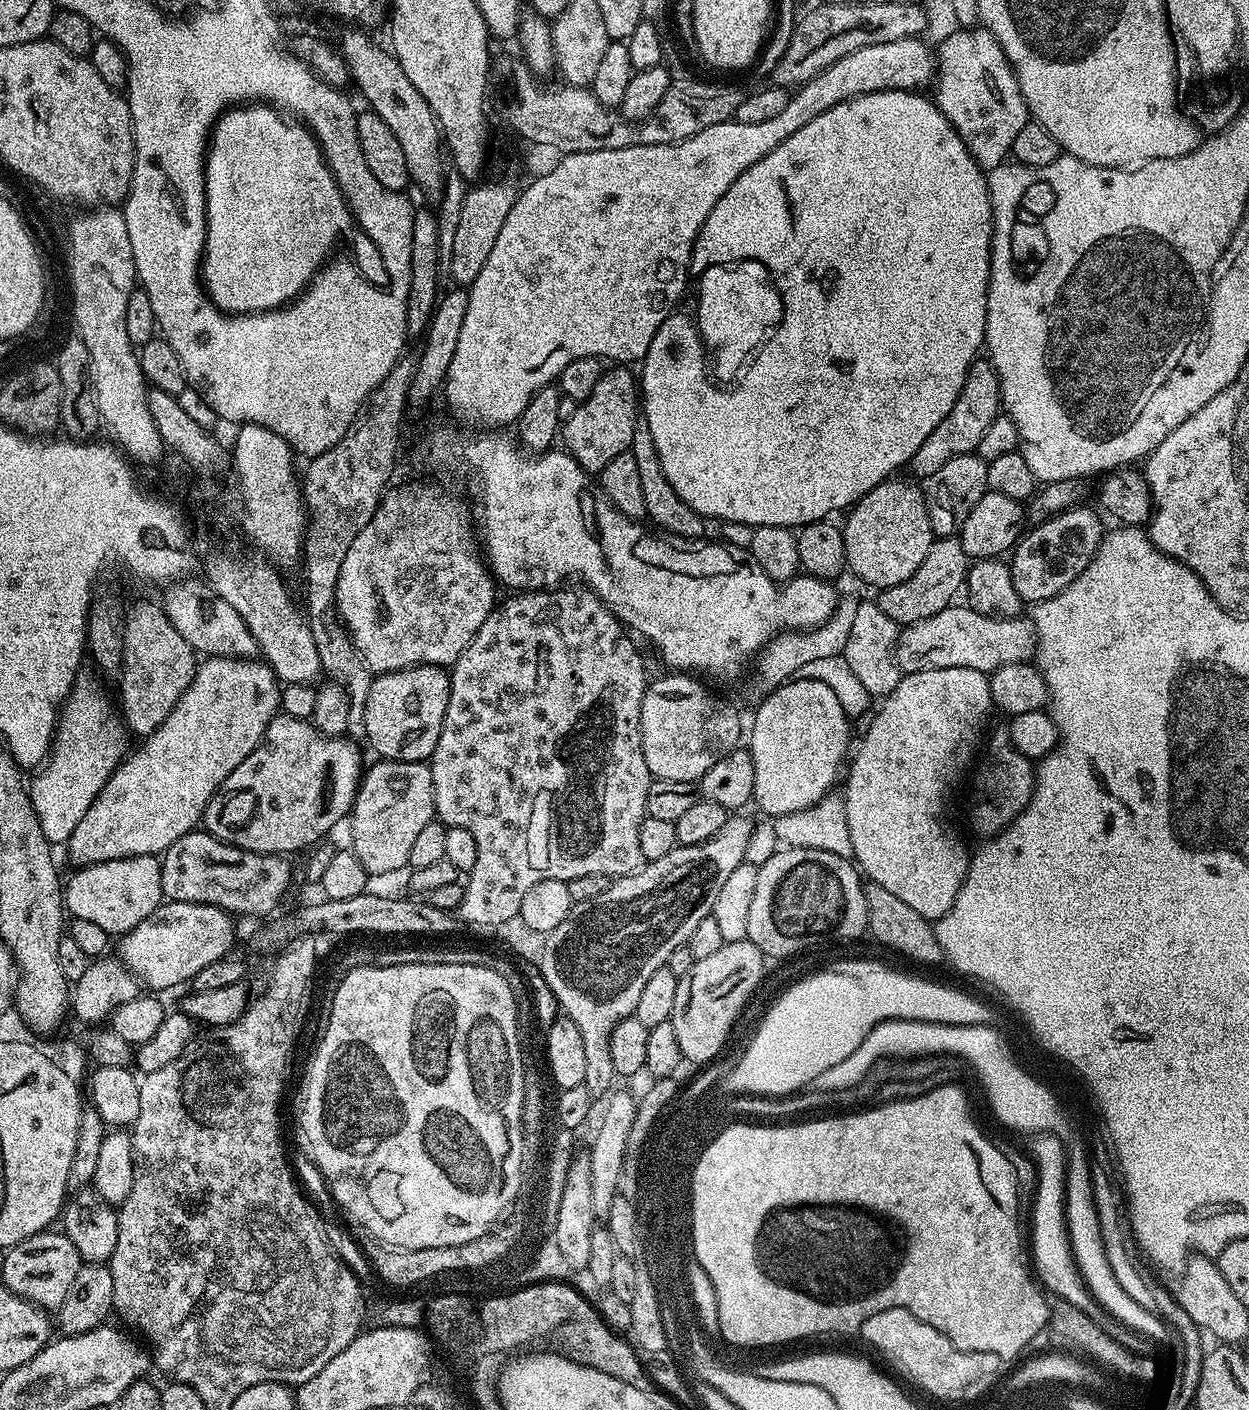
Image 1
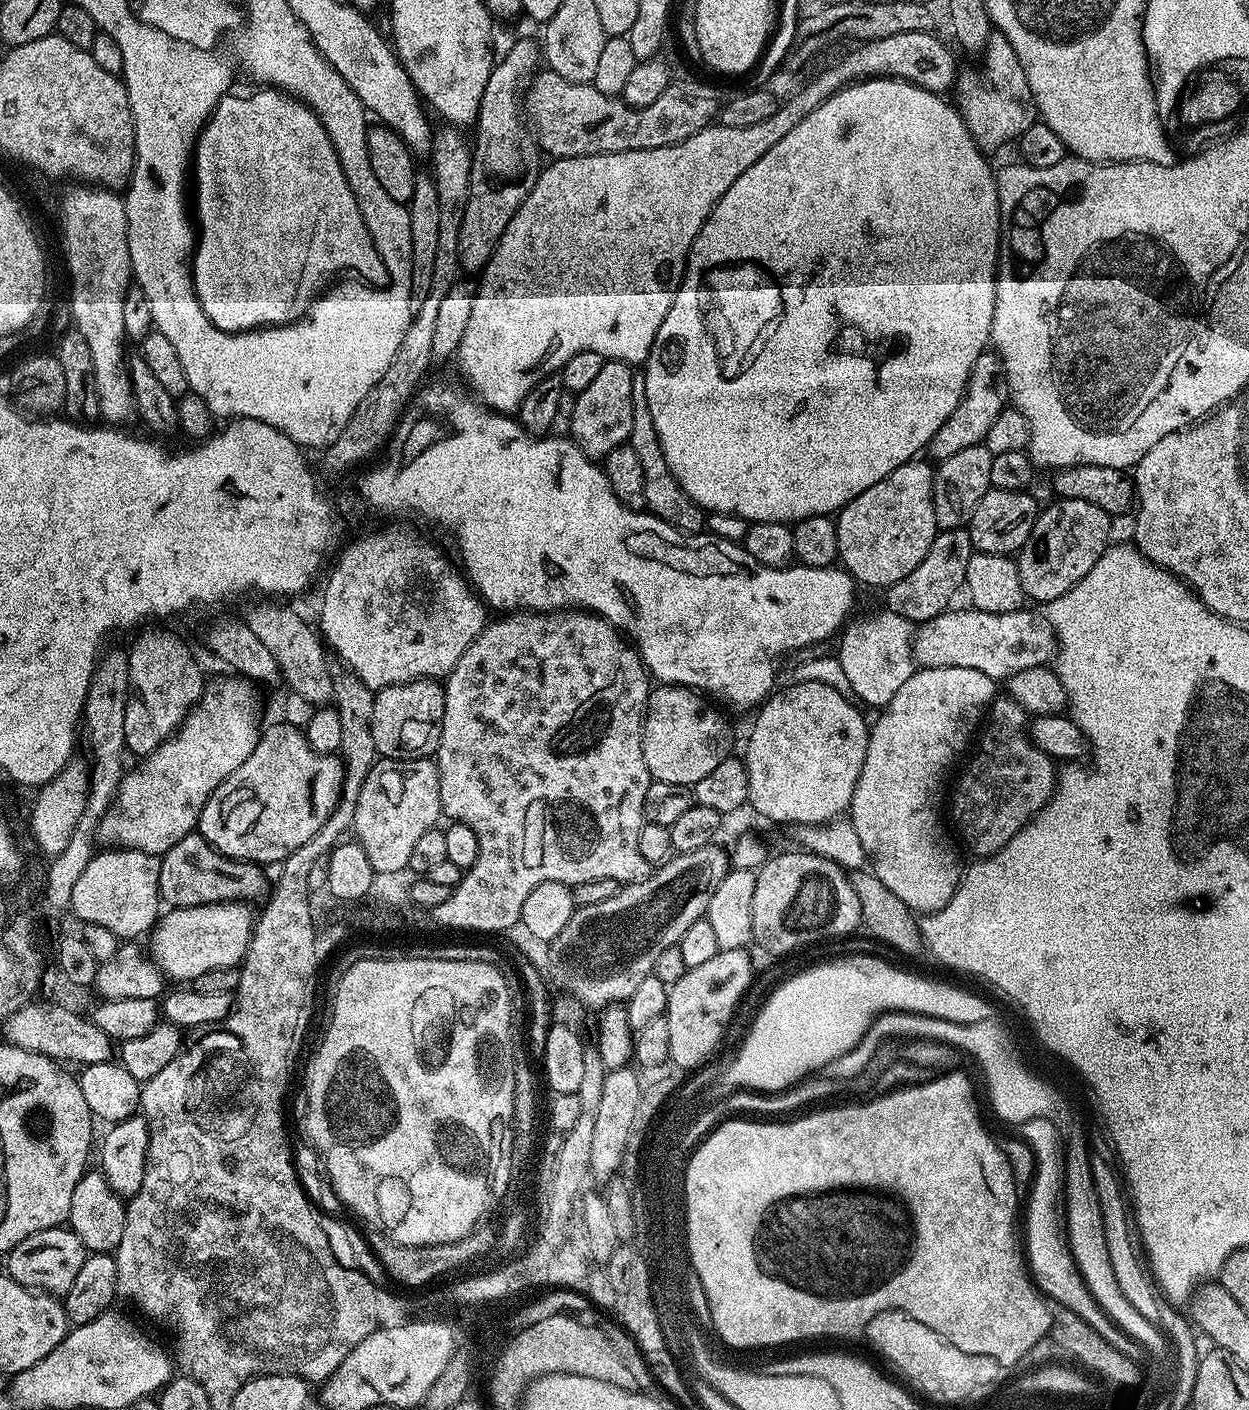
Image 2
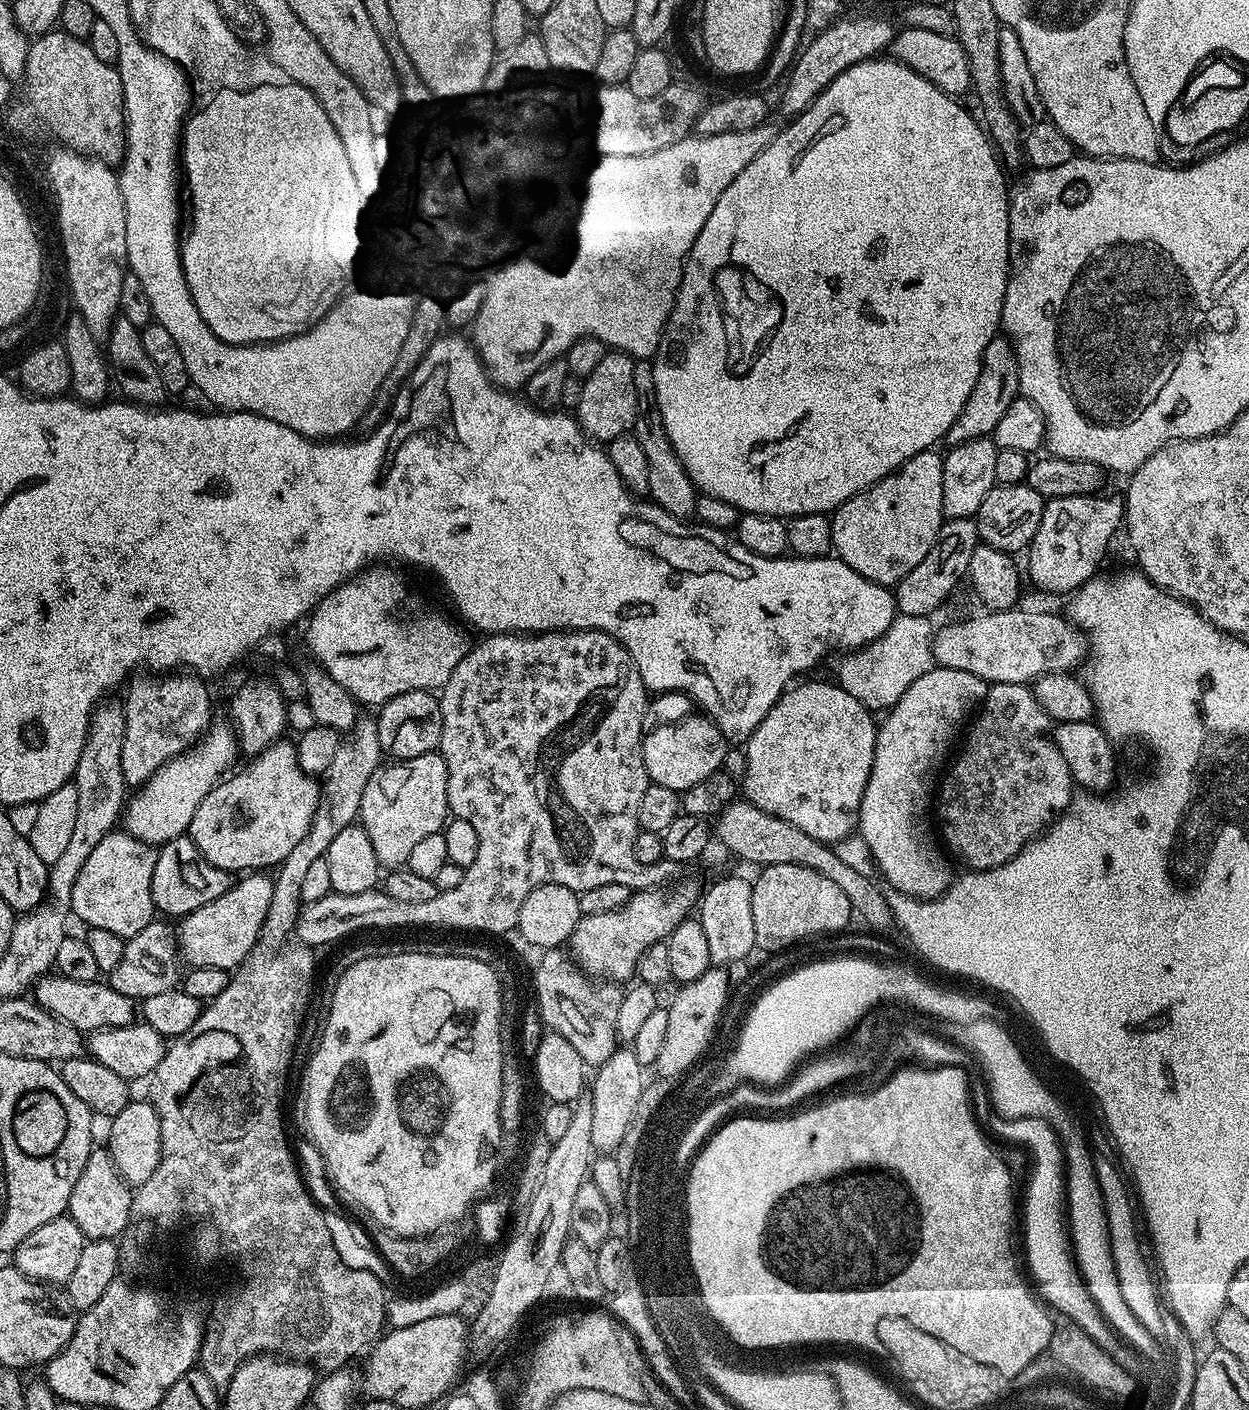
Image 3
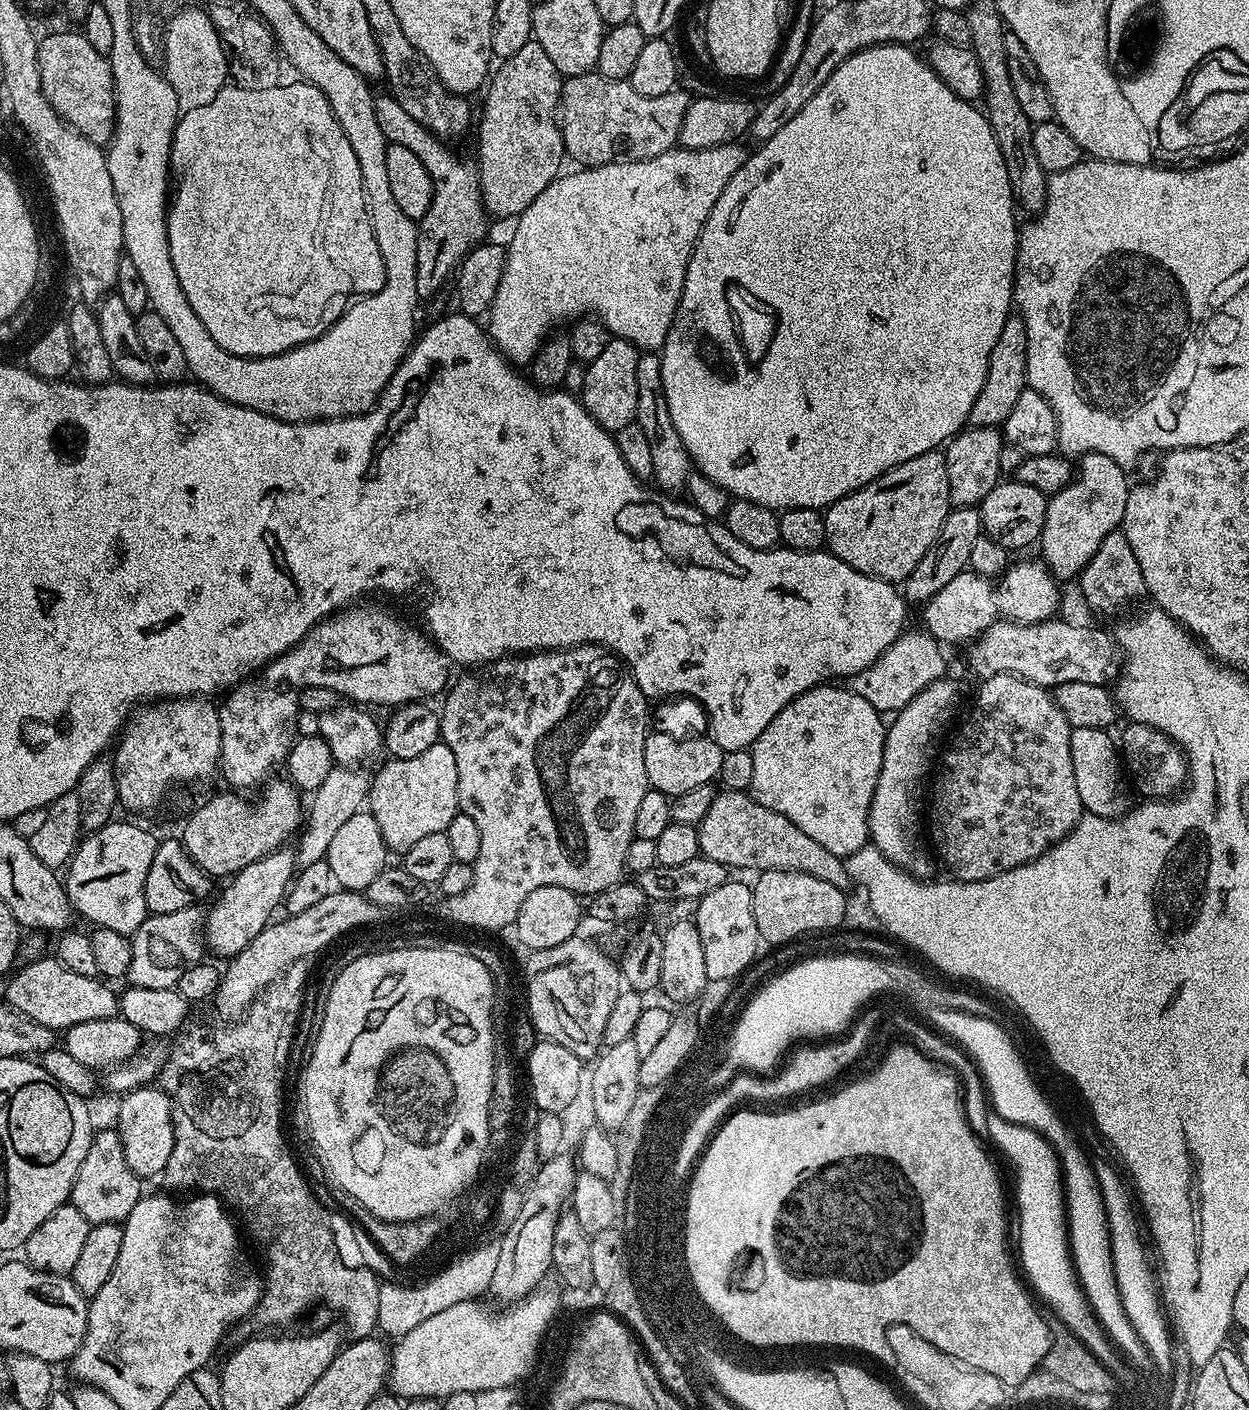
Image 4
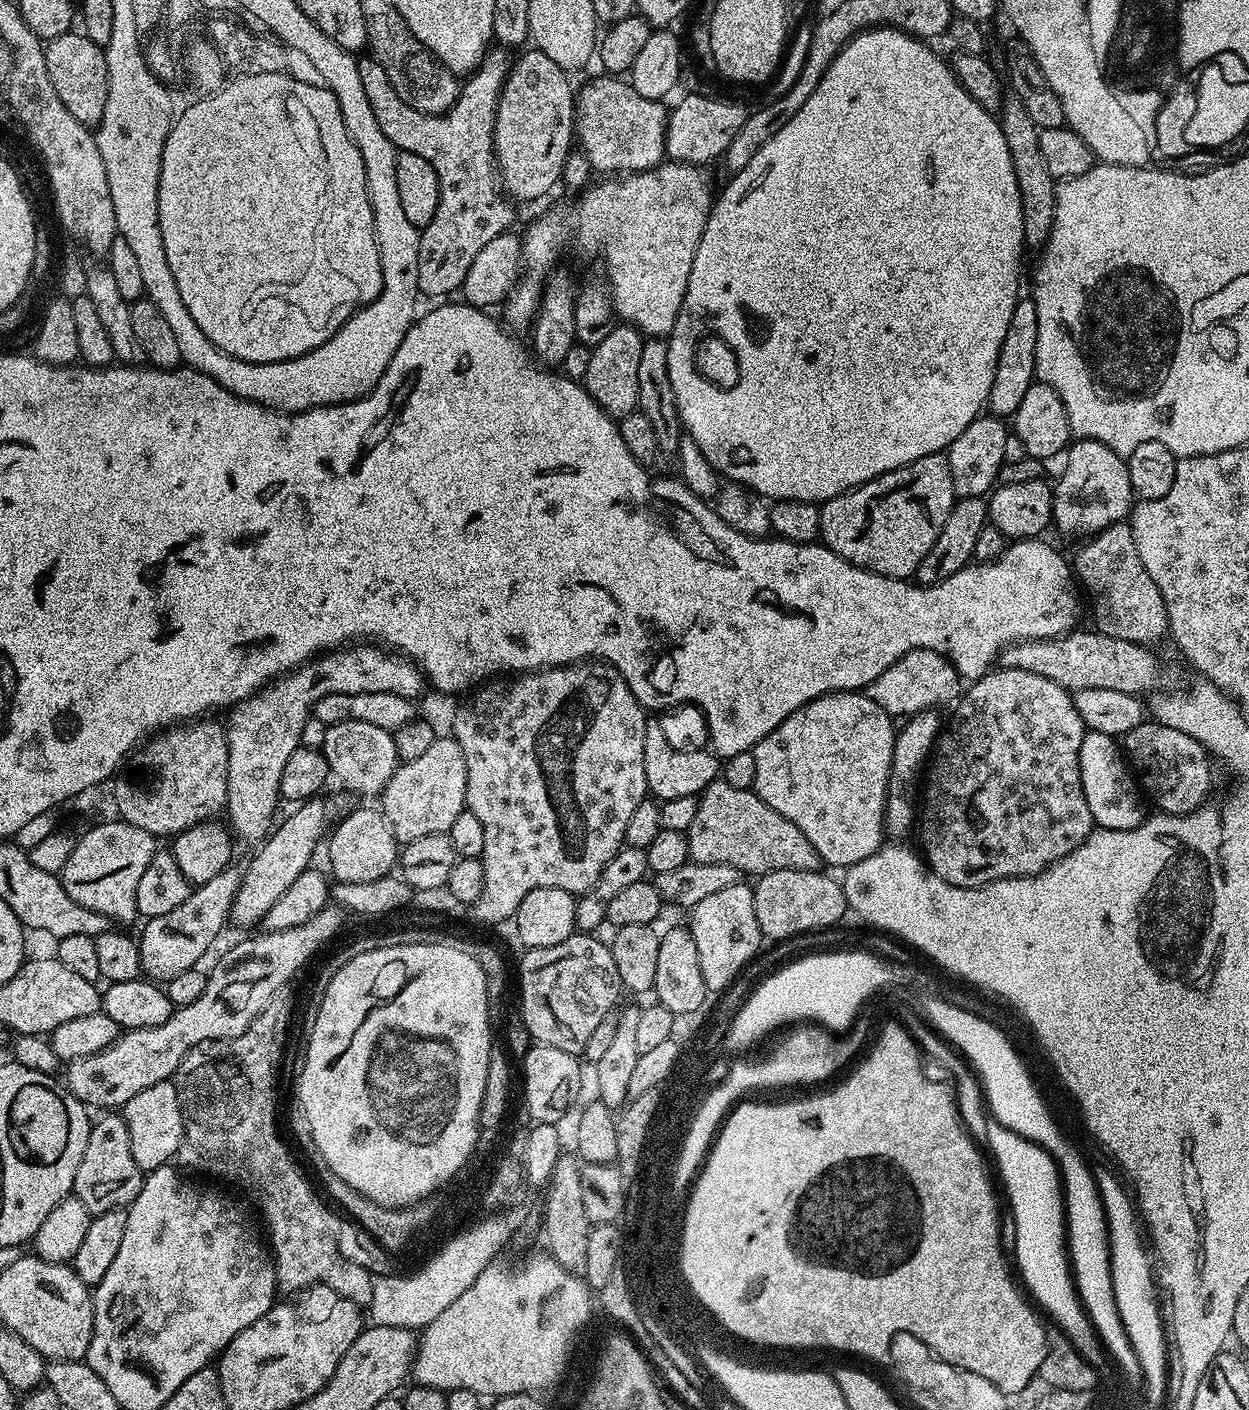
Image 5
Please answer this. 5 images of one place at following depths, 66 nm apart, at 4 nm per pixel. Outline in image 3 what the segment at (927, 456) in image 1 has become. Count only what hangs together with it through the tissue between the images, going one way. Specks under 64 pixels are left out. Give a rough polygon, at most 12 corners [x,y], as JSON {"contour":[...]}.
{"contour":[[998,334],[950,426],[949,445],[991,437],[1020,396],[1016,347]]}

